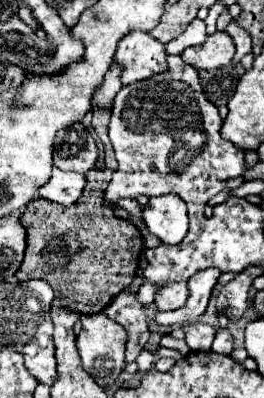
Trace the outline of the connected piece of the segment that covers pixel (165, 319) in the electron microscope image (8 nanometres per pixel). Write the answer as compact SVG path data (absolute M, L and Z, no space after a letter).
M205 269L205 271L195 273L189 279L189 299L187 299L187 303L181 309L175 309L175 311L157 311L153 315L153 321L157 325L163 325L163 327L197 321L197 317L201 317L207 309L211 291L213 291L219 275L221 275L219 269Z

